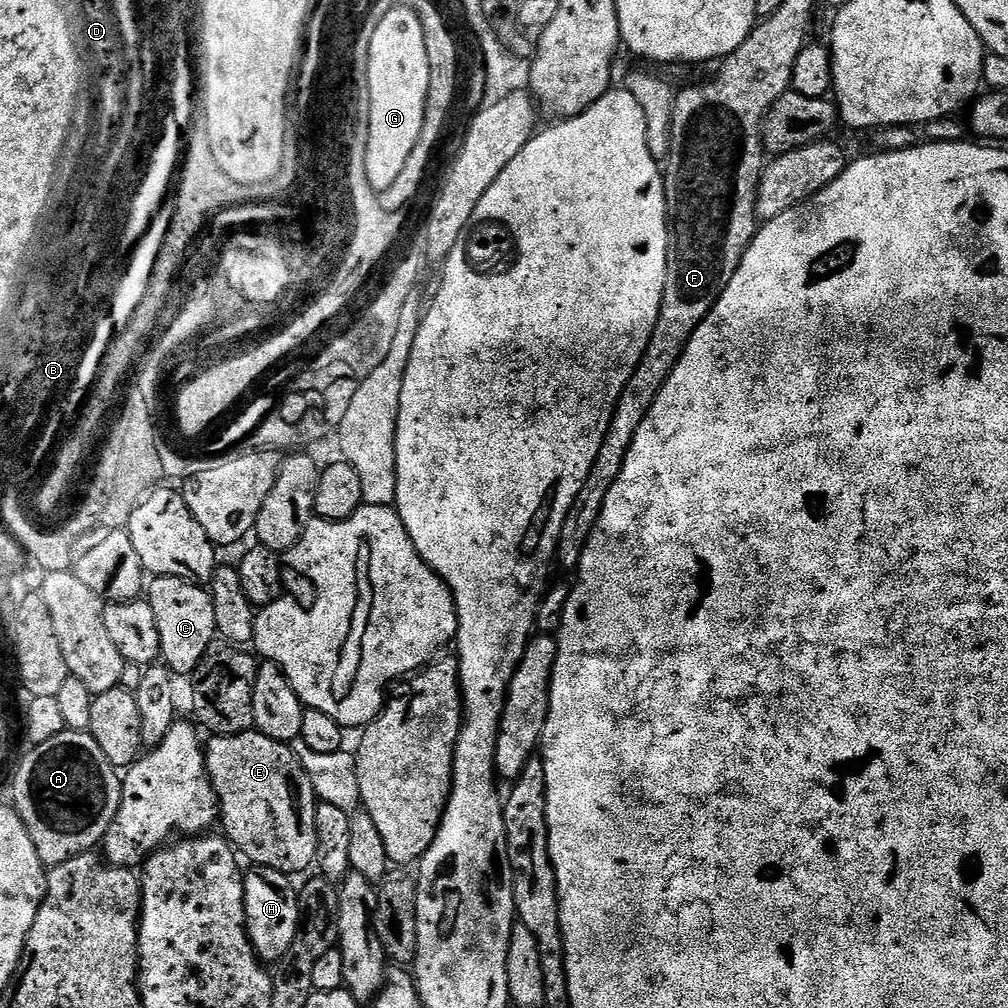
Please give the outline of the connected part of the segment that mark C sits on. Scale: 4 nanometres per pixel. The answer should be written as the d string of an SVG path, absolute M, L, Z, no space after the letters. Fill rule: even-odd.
M152 576L146 584L146 599L154 609L154 618L158 622L158 638L160 639L160 654L163 663L168 665L177 677L188 678L202 662L208 647L217 639L218 633L214 622L214 602L212 593L207 587L192 584L182 578L173 576Z

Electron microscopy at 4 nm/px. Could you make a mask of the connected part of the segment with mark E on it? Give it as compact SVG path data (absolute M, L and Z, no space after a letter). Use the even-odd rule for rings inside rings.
M255 730L251 732L243 732L237 736L212 736L206 744L204 761L208 767L208 777L214 786L216 796L220 800L220 814L218 817L219 823L224 823L222 829L223 835L227 837L233 848L241 857L244 856L248 860L253 860L253 865L262 868L273 868L285 874L293 874L292 872L304 872L308 867L313 867L316 864L316 843L318 842L318 834L316 833L316 805L318 797L314 786L310 782L307 772L301 766L300 760L293 754L291 747L287 743L279 740L272 740L268 736L263 736Z

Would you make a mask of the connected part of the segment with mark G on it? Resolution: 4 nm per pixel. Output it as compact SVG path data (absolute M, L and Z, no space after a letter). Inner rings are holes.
M395 8L376 24L370 38L368 74L366 77L370 102L370 126L366 142L366 177L379 194L402 174L410 150L418 142L424 125L424 112L428 108L430 62L426 58L426 38L418 14L409 8Z

